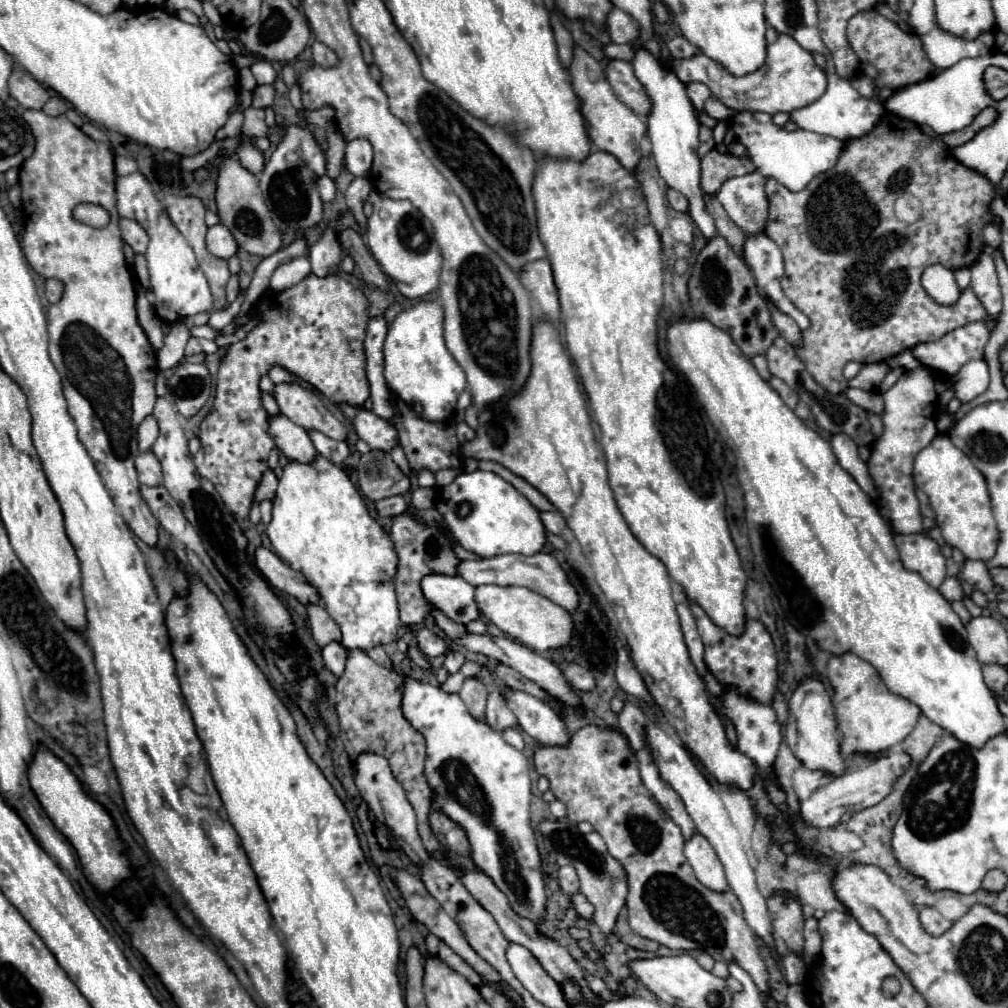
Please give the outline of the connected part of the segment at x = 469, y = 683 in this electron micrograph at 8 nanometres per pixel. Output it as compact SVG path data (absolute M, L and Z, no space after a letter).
M469 678L463 682L463 688L459 692L461 700L465 702L467 710L473 718L485 722L485 702L487 702L487 686L481 684L477 678Z

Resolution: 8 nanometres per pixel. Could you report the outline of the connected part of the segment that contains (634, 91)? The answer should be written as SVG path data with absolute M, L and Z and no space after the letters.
M611 60L607 66L607 80L613 86L615 96L625 102L635 114L647 116L651 112L651 100L643 88L643 84L637 80L631 62L625 60Z

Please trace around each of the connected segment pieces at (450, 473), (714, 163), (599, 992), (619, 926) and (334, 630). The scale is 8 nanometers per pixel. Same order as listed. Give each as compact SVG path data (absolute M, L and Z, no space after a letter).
M448 468L436 472L436 485L435 488L443 488L449 485L456 476L460 473L460 469Z
M711 150L701 160L701 188L705 194L715 196L725 180L733 176L745 176L749 172L755 172L755 164L749 160L749 156L739 158Z
M585 972L585 980L587 980L589 990L591 990L597 998L601 998L603 1002L609 1002L609 1000L621 1000L621 998L623 998L623 996L611 992L611 990L607 988L607 984L605 984L601 978L597 978L597 976L589 974L589 972Z
M627 908L621 910L621 914L619 914L619 918L617 918L617 924L615 924L615 930L613 930L613 932L617 934L619 940L623 940L625 944L629 944L629 946L633 946L633 948L647 950L647 952L655 952L655 950L659 948L657 942L647 940L647 938L641 938L641 936L637 936L637 934L629 928L629 924L627 924Z
M307 606L307 614L309 614L309 624L313 628L313 638L317 642L319 648L331 644L331 642L341 642L341 630L337 626L337 622L327 614L327 610L323 606Z

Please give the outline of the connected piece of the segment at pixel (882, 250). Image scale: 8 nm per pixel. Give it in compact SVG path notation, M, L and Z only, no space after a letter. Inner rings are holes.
M883 118L863 138L849 140L837 166L815 176L805 190L789 192L773 178L767 178L765 190L771 202L765 234L781 248L785 258L783 292L811 320L811 326L801 330L801 344L795 348L795 354L813 380L827 392L845 392L843 368L851 360L859 364L885 362L907 348L939 340L959 326L985 318L985 308L977 306L977 302L957 302L953 306L937 304L923 290L921 274L931 264L941 264L949 270L975 264L985 246L985 224L993 222L1001 226L1001 218L989 210L995 188L985 176L957 162L943 140L939 142L937 138L925 136L917 124L901 118ZM899 192L921 198L921 218L911 226L897 220L893 212Z

